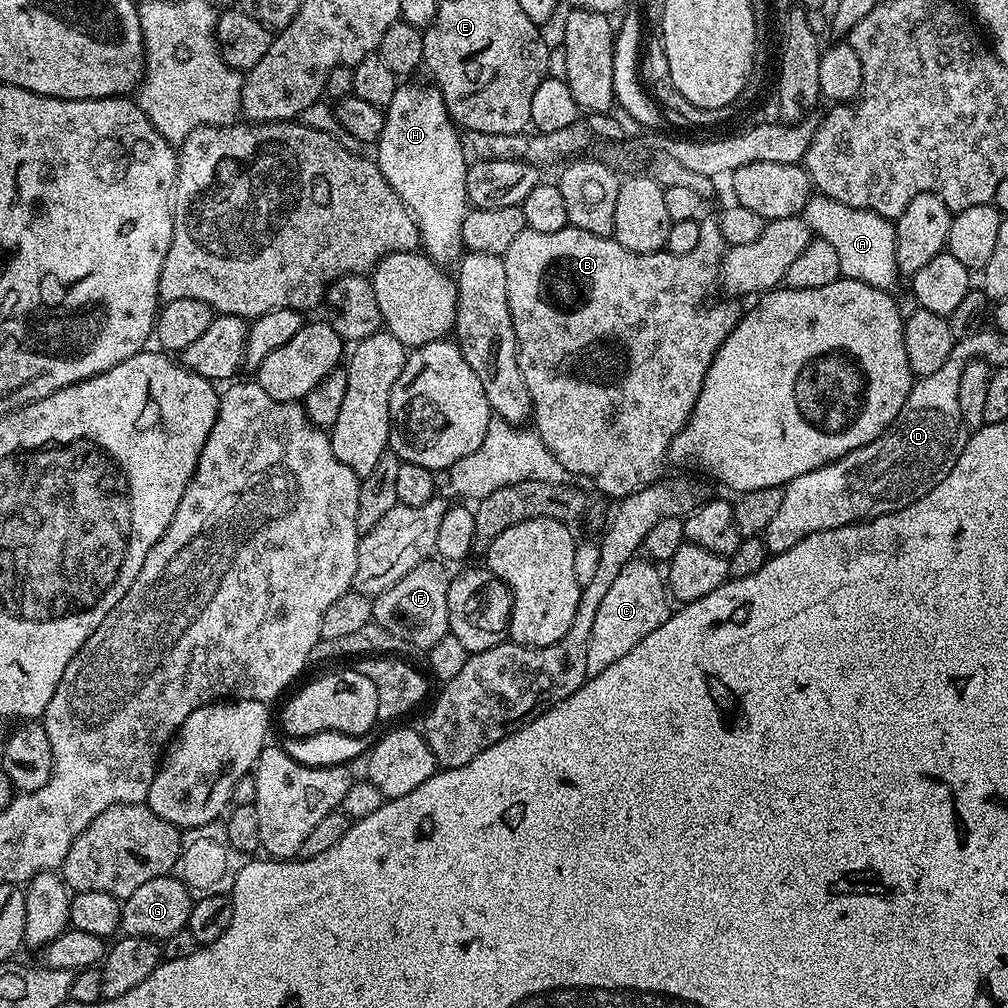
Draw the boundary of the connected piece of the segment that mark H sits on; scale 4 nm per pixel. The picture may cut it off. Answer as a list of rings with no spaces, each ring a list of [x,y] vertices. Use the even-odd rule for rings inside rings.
[[[404,82],[397,87],[394,98],[388,104],[384,113],[384,129],[380,135],[378,143],[375,145],[374,159],[378,167],[382,170],[382,174],[386,178],[386,182],[390,182],[390,186],[398,194],[398,198],[402,198],[402,202],[412,212],[413,218],[416,220],[416,225],[420,227],[420,242],[423,251],[430,257],[435,264],[441,266],[449,266],[448,264],[455,265],[461,259],[462,253],[465,251],[464,243],[462,242],[462,222],[466,218],[466,214],[470,211],[468,203],[468,195],[466,194],[466,174],[468,173],[469,161],[464,160],[466,157],[466,148],[462,143],[461,133],[458,131],[457,125],[454,123],[451,116],[448,115],[448,107],[444,104],[444,99],[440,93],[439,88],[428,84],[408,84],[412,82]]]

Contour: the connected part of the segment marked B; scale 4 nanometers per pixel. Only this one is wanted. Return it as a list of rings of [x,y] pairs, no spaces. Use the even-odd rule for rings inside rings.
[[[705,219],[700,225],[702,230],[702,238],[698,238],[698,246],[694,246],[694,250],[690,250],[690,254],[670,254],[667,250],[663,252],[655,252],[654,254],[638,254],[637,252],[631,252],[621,246],[614,238],[606,236],[599,236],[598,234],[592,234],[581,228],[567,227],[562,230],[554,230],[553,232],[543,232],[542,230],[534,230],[525,226],[522,230],[522,234],[518,234],[518,238],[514,238],[514,242],[510,242],[510,246],[504,251],[504,265],[506,266],[506,294],[508,295],[508,305],[510,306],[510,314],[512,315],[512,321],[514,322],[514,334],[516,335],[516,346],[520,354],[520,369],[522,370],[522,378],[526,382],[526,386],[530,390],[530,398],[532,399],[532,416],[536,424],[534,423],[534,431],[542,438],[544,445],[549,448],[554,454],[554,458],[558,458],[558,462],[562,462],[562,466],[573,477],[588,476],[592,480],[593,485],[597,489],[601,488],[608,496],[616,496],[615,498],[623,498],[629,496],[630,493],[636,492],[639,488],[644,488],[648,484],[654,484],[657,480],[661,479],[662,473],[660,472],[664,468],[664,460],[666,464],[666,457],[669,455],[672,447],[672,439],[678,435],[681,428],[688,423],[692,418],[692,411],[696,405],[696,399],[698,394],[702,390],[702,382],[706,378],[708,373],[708,367],[710,362],[715,358],[716,351],[722,346],[722,342],[731,332],[734,330],[734,326],[740,320],[742,315],[742,308],[739,308],[737,301],[732,298],[724,298],[728,300],[720,300],[717,304],[704,304],[708,300],[708,295],[712,292],[712,287],[717,287],[720,278],[720,261],[724,259],[724,253],[726,251],[726,241],[724,235],[720,233],[720,225],[715,219]],[[604,308],[636,308],[636,324],[612,324],[612,326],[604,326]]]

